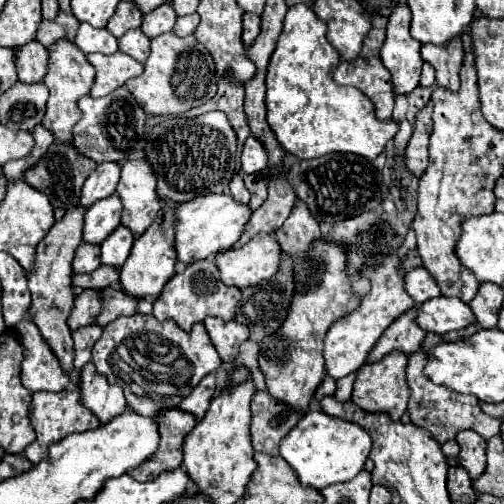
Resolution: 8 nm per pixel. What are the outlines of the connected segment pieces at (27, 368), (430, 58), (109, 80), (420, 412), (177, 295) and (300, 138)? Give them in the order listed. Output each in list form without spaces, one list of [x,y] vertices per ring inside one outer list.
[[[25,318],[23,324],[15,326],[21,342],[25,344],[25,360],[21,364],[21,382],[31,392],[61,392],[69,386],[71,378],[61,368],[59,358],[51,352],[37,326]]]
[[[461,38],[451,40],[445,46],[435,46],[435,44],[425,44],[421,48],[421,56],[425,62],[429,62],[435,72],[437,72],[437,86],[447,88],[451,92],[459,90],[459,70],[463,66],[465,50]]]
[[[115,52],[115,54],[87,54],[87,60],[93,64],[97,70],[95,84],[91,88],[93,98],[103,98],[111,94],[115,88],[125,86],[127,80],[141,76],[143,64],[139,64],[135,58],[127,56],[125,52]]]
[[[421,348],[417,352],[413,352],[409,356],[409,366],[407,366],[407,382],[409,382],[409,388],[411,388],[411,398],[409,398],[409,412],[411,412],[411,422],[429,430],[437,440],[439,444],[447,442],[447,440],[453,440],[455,434],[459,430],[465,430],[465,428],[471,428],[475,432],[479,432],[485,440],[489,440],[491,436],[499,434],[499,428],[501,428],[501,420],[497,418],[491,418],[491,416],[485,416],[485,412],[481,412],[479,408],[479,400],[475,396],[469,396],[469,394],[459,394],[459,392],[453,392],[445,386],[439,386],[435,382],[431,382],[423,368],[427,364],[427,352]]]
[[[197,260],[189,264],[181,274],[175,274],[163,288],[161,296],[155,300],[153,316],[157,320],[175,320],[185,332],[191,330],[195,322],[203,322],[207,316],[217,316],[223,320],[233,320],[237,304],[241,302],[241,290],[227,286],[219,278],[219,268],[211,260]]]
[[[299,2],[293,8],[289,8],[285,22],[283,22],[283,32],[277,40],[275,52],[271,54],[269,68],[265,78],[267,108],[267,122],[271,130],[275,132],[279,144],[285,148],[285,152],[295,154],[301,160],[311,160],[319,158],[327,152],[353,152],[359,156],[365,156],[373,160],[385,150],[385,144],[397,134],[397,122],[379,122],[373,116],[373,104],[369,98],[359,92],[353,86],[339,86],[333,80],[333,70],[341,62],[339,52],[333,48],[333,44],[327,40],[327,24],[321,20],[311,4]]]

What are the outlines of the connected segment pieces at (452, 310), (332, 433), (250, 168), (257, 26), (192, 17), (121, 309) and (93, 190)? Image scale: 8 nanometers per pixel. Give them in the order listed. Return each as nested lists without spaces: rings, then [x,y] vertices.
[[[433,298],[419,306],[417,324],[427,332],[445,334],[451,330],[463,330],[471,324],[477,324],[475,314],[467,304],[457,298]]]
[[[307,412],[297,426],[281,440],[279,454],[297,472],[303,486],[323,490],[331,484],[343,484],[353,480],[365,466],[371,452],[371,436],[357,424],[329,416],[325,412]]]
[[[249,136],[245,146],[243,146],[243,154],[241,154],[241,168],[245,174],[255,174],[261,172],[263,168],[267,168],[267,152],[265,146],[261,144],[261,140],[257,136]]]
[[[245,14],[243,16],[243,42],[251,46],[255,38],[259,36],[259,32],[261,32],[261,18],[253,14]]]
[[[189,14],[189,16],[185,16],[185,18],[177,18],[177,24],[175,24],[173,32],[175,32],[177,36],[189,36],[189,34],[195,32],[197,24],[199,24],[199,16],[197,16],[197,14]]]
[[[105,288],[103,290],[103,310],[97,316],[97,326],[107,326],[111,320],[119,316],[133,316],[137,314],[139,300],[131,294],[125,294],[123,290]]]
[[[117,162],[99,164],[95,168],[95,172],[91,172],[91,176],[85,180],[79,204],[85,206],[85,208],[89,208],[95,200],[101,200],[105,196],[115,194],[119,176],[121,176],[121,166]]]

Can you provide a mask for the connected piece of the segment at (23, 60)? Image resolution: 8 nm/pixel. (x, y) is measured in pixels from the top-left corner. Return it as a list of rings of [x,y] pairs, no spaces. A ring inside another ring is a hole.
[[[37,40],[21,46],[17,50],[17,74],[21,82],[33,84],[33,82],[43,82],[47,74],[47,60],[49,60],[49,50],[39,44]]]

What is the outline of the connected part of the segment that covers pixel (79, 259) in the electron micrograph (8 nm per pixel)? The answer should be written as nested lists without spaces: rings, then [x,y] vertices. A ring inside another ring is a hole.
[[[81,242],[77,252],[75,252],[75,260],[73,260],[73,274],[85,274],[85,272],[93,272],[95,268],[101,266],[99,260],[99,244],[85,244]]]

